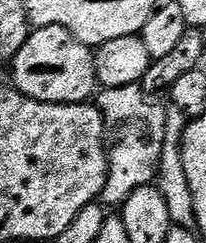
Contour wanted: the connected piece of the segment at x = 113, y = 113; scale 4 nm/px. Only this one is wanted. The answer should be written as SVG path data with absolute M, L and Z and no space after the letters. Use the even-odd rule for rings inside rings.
M137 82L122 87L103 88L96 97L97 109L105 119L105 128L110 130L108 177L100 196L101 203L110 207L123 206L134 190L145 185L144 179L150 184L157 180L166 139L166 111L162 106L145 99L148 99L147 92Z

